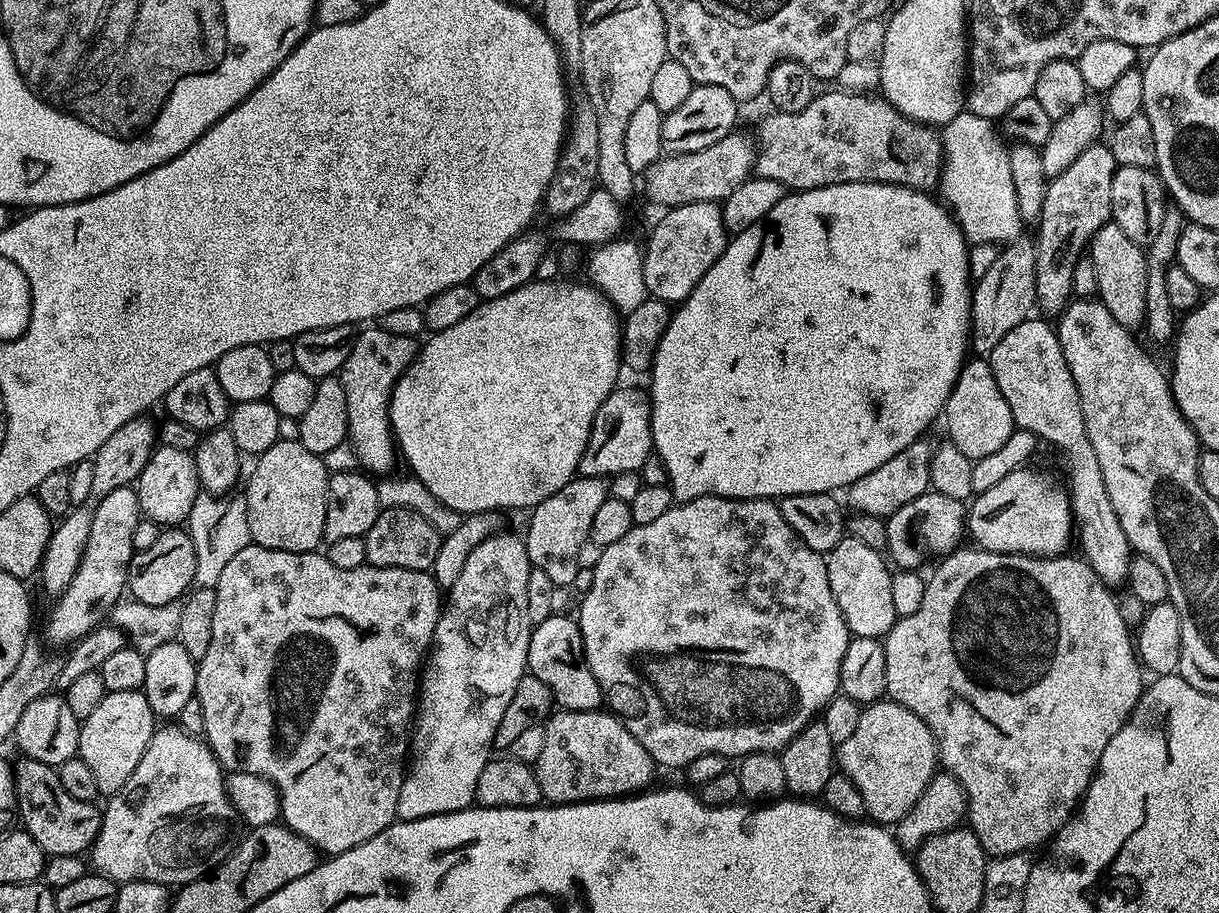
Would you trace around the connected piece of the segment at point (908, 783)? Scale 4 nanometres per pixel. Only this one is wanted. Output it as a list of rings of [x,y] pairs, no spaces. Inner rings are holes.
[[[881,698],[861,711],[858,730],[836,748],[836,764],[858,786],[867,819],[894,826],[910,814],[938,771],[936,735],[914,710],[906,710],[897,700]]]

